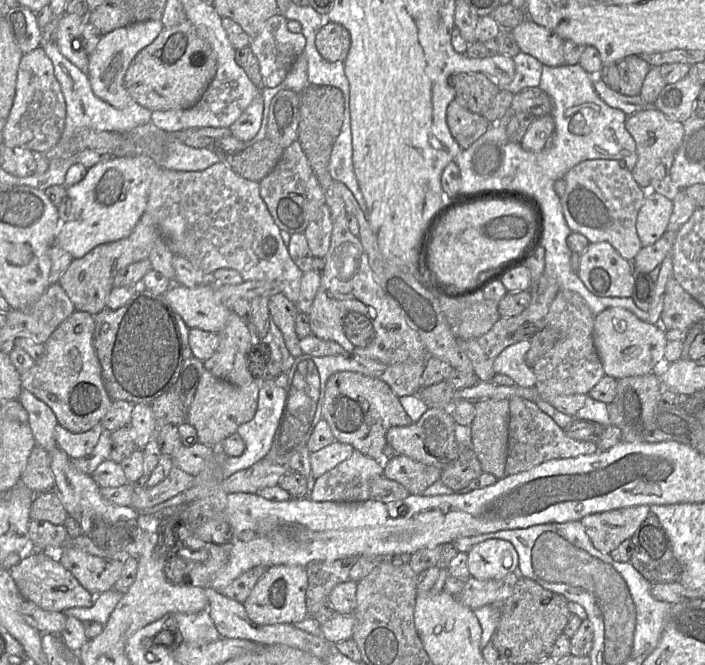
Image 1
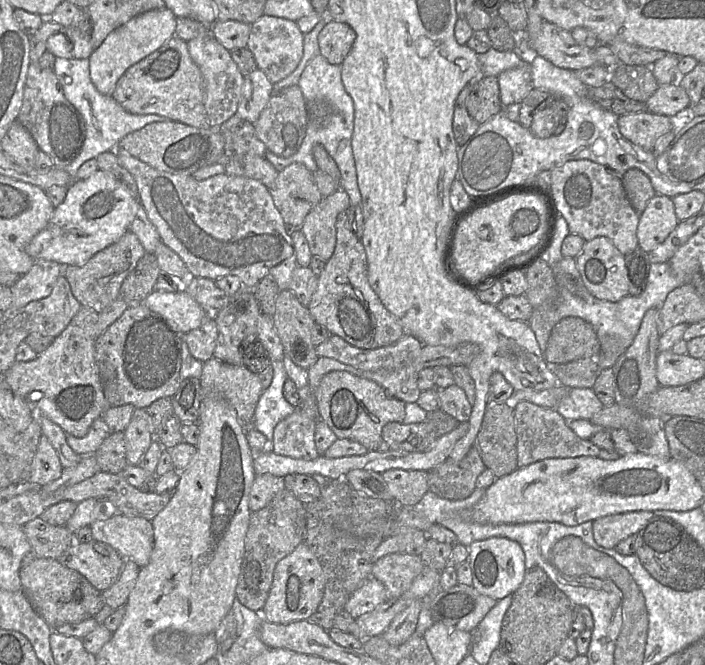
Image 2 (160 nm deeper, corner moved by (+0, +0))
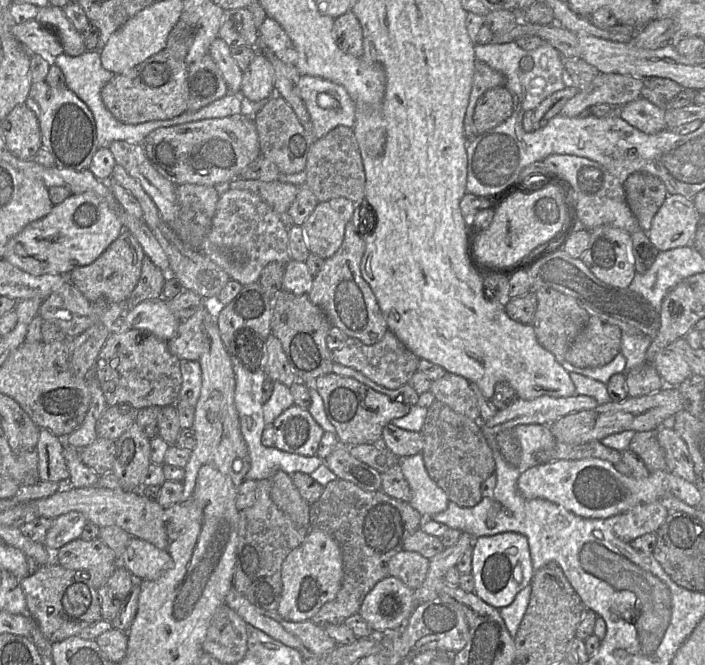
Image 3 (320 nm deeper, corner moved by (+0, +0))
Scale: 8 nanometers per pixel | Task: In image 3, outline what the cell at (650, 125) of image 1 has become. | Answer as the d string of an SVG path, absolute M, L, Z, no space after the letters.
M643 97L621 107L620 117L646 134L655 134L666 128L665 110Z

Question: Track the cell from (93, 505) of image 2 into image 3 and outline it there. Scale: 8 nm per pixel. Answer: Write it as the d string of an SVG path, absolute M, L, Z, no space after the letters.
M69 512L53 519L43 543L44 547L55 553L67 543L79 539L87 523L86 517L79 512Z

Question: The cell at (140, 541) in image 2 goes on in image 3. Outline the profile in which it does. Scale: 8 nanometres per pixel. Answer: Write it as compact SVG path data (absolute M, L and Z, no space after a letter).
M133 537L119 560L137 581L156 580L174 566L166 550L151 543Z

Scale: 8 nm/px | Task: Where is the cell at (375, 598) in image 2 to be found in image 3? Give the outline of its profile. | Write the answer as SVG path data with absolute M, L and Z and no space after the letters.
M387 576L365 596L358 613L377 635L401 630L415 607L414 590L401 580Z

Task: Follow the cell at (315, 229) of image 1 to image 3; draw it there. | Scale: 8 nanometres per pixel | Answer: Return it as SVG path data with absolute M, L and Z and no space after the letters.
M344 197L319 202L301 225L307 238L307 246L310 253L314 253L325 260L333 256L343 243L345 227L351 220L354 209L354 203Z

